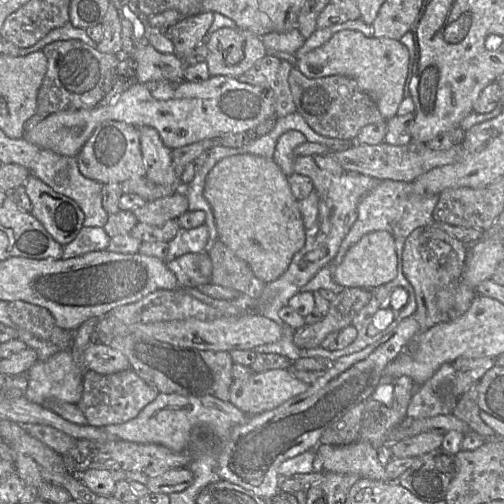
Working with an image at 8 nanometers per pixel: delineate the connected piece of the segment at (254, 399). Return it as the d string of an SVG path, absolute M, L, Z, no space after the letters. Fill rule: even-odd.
M271 369L234 379L230 386L229 402L248 416L274 409L290 398L304 393L310 385L295 378L288 369Z

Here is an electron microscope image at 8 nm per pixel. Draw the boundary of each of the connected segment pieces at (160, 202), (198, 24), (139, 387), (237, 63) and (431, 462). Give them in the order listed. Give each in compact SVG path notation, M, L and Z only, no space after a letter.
M180 189L169 196L147 201L132 212L138 222L159 226L168 220L178 219L186 211L188 211L188 198L184 190Z
M210 11L200 12L163 29L174 45L175 55L184 59L198 44L204 42L204 36L213 22L213 14Z
M132 368L108 375L86 370L83 377L82 397L76 405L86 417L89 425L103 428L135 418L147 404L157 397L158 393Z
M239 27L216 30L206 40L206 46L210 76L236 78L267 54L261 36Z
M442 447L415 457L414 463L398 479L398 483L422 501L438 502L445 500L448 486L458 471L458 460Z

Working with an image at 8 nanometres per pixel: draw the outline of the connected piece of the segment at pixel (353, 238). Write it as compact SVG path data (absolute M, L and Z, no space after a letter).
M381 180L380 183L366 194L358 204L358 216L349 232L340 244L333 260L320 269L317 274L299 291L314 292L321 288L329 289L336 295L345 287L333 280L333 271L343 260L348 249L356 244L364 235L384 230L389 232L395 241L395 251L399 259L402 259L403 246L409 234L418 227L431 225L435 221L432 218L433 210L438 202L439 195L421 195L414 190L412 182Z

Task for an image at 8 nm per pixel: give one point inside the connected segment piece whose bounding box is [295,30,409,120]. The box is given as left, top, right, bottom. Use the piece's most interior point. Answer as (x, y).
(379, 65)

